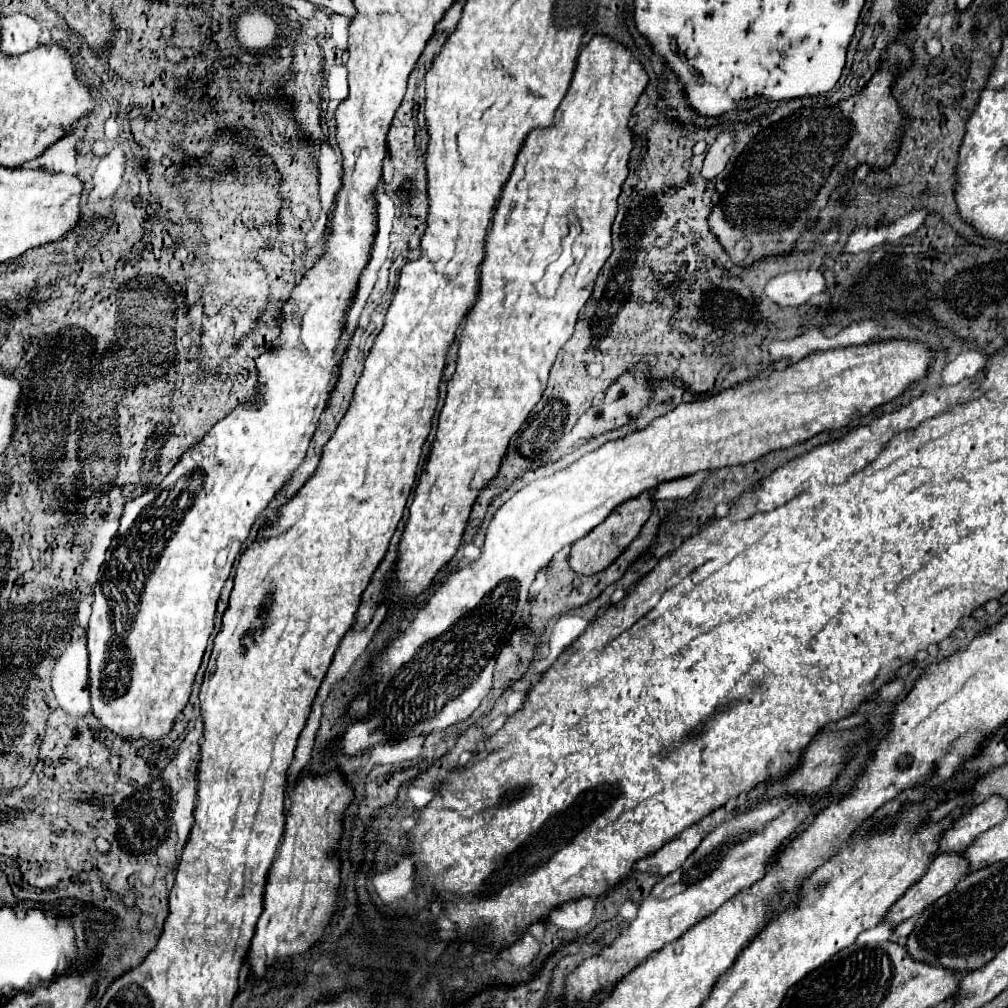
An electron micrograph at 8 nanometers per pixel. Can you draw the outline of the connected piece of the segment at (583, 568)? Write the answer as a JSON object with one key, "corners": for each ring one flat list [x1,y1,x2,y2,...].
{"corners":[[651,493,637,495,637,499,629,499,627,503,621,503,621,507,615,507,611,511,609,519,605,519,601,525,597,525,593,531,589,531,589,535,585,535,583,539,579,539,577,543,571,545,569,567,579,575,593,575,593,573,599,573,605,567,609,567,621,555,621,551,625,551,625,547,639,535,641,527,645,525,645,521,651,515,651,511,653,511]]}

